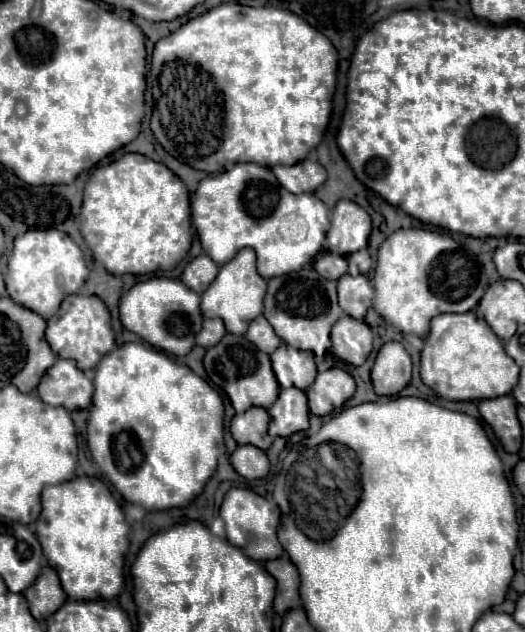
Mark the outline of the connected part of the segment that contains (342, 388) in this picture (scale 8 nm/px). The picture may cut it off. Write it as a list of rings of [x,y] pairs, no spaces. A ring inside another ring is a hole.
[[[330,368],[320,372],[312,386],[306,388],[310,412],[316,416],[328,416],[330,412],[342,408],[356,392],[354,378],[340,368]]]

